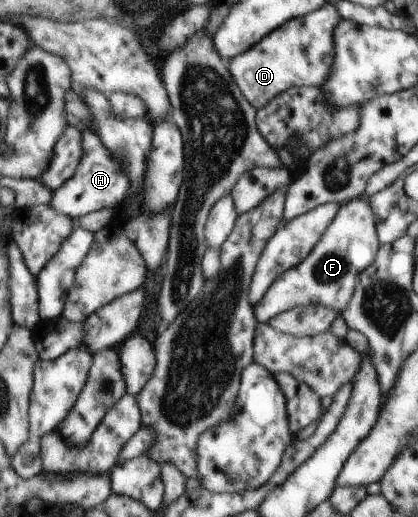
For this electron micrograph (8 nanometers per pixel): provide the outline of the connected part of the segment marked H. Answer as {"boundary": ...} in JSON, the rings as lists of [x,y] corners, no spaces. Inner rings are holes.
{"boundary":[[[87,130],[82,133],[82,158],[76,172],[64,184],[61,184],[53,193],[49,205],[61,215],[69,216],[77,222],[82,215],[91,211],[117,208],[126,199],[130,190],[130,177],[122,167],[112,158],[108,149],[103,145],[101,138]]]}

